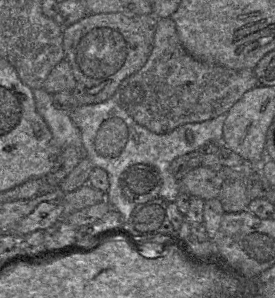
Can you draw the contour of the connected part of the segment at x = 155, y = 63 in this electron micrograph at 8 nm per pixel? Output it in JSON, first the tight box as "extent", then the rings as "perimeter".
{"extent":[111,18,256,134],"perimeter":[[[158,18],[154,45],[147,62],[139,71],[124,79],[111,98],[138,124],[154,133],[165,134],[187,123],[200,123],[226,115],[247,91],[256,87],[256,84],[254,70],[234,70],[192,57],[183,47],[171,18]]]}

